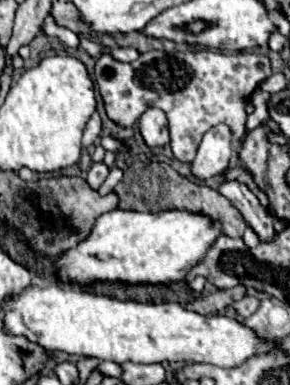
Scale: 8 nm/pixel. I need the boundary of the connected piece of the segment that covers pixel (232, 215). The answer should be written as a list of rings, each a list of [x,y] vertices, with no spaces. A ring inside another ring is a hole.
[[[134,163],[126,169],[122,181],[114,189],[120,197],[120,209],[134,209],[134,211],[162,211],[174,207],[186,207],[188,211],[206,211],[206,215],[214,219],[222,219],[224,235],[228,237],[242,237],[246,231],[246,221],[242,213],[232,205],[230,199],[222,197],[216,189],[208,185],[192,183],[190,179],[182,177],[166,163]]]

